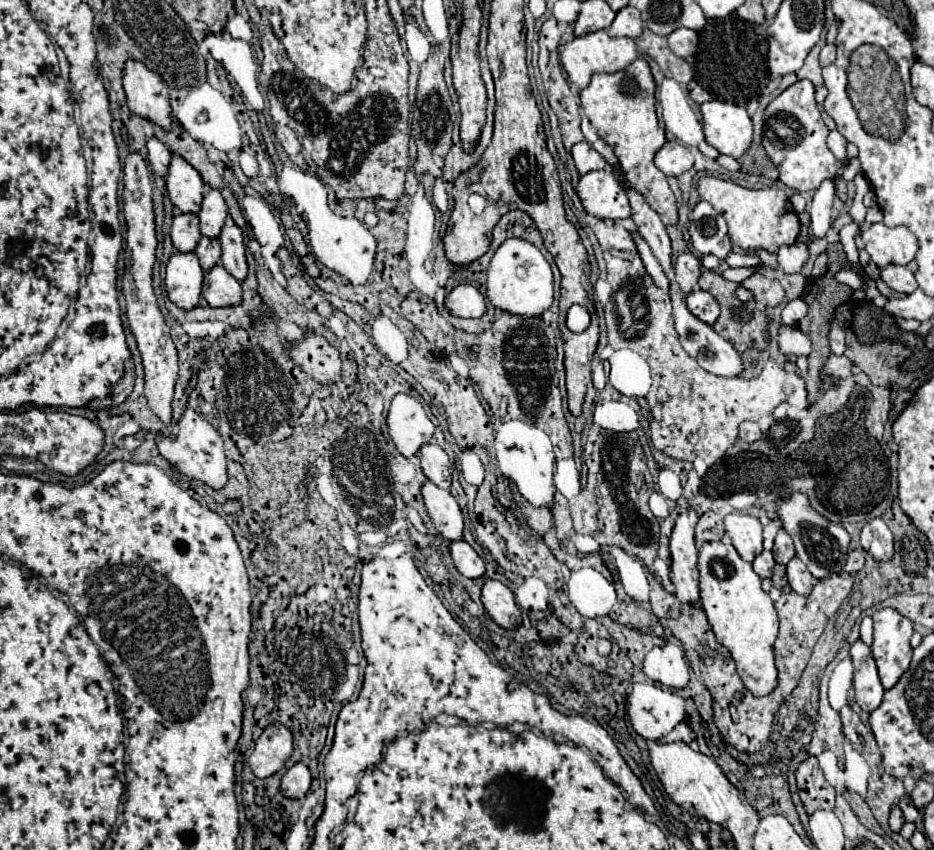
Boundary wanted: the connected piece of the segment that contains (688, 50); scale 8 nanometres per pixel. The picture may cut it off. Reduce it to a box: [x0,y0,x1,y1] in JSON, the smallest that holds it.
[668,28,698,59]

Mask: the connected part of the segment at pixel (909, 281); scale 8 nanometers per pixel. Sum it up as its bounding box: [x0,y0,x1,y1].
[880,264,918,294]

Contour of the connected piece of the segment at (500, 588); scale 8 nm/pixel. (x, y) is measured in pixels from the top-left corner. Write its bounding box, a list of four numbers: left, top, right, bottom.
[482,580,522,630]

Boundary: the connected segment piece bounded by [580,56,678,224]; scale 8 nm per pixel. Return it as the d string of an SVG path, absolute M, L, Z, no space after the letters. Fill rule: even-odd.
M640 56L622 72L602 72L598 76L592 76L590 84L580 90L580 104L590 124L598 130L600 138L614 148L620 168L626 172L626 184L646 198L646 202L660 214L664 224L676 224L676 198L666 182L666 176L654 166L654 154L666 142L664 128L660 126L656 116L654 90L656 82L650 72L650 64Z

